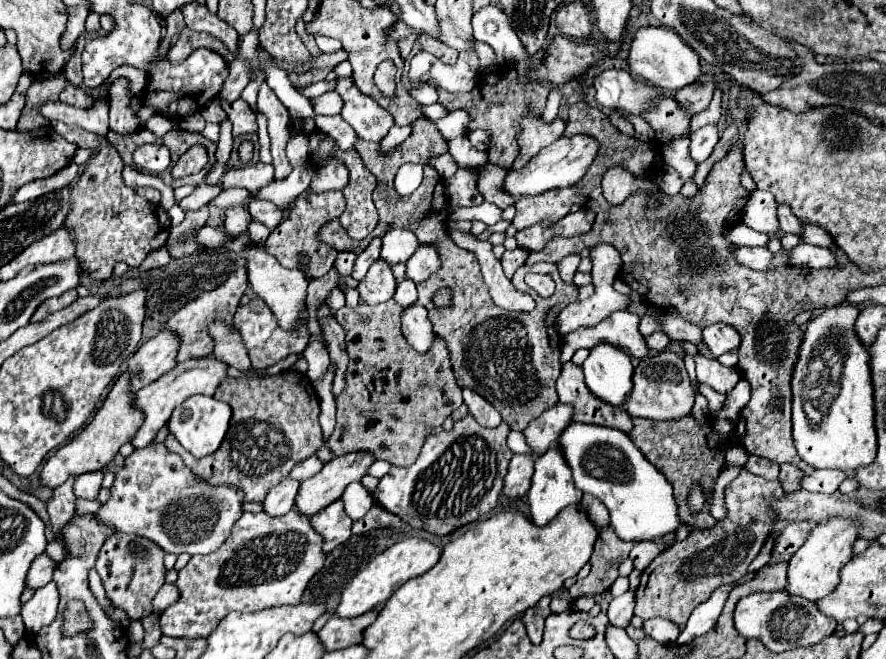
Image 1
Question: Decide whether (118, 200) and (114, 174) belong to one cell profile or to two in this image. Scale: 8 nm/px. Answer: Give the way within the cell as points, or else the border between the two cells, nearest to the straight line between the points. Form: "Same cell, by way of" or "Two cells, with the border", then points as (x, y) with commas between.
Same cell, by way of (111, 188)

